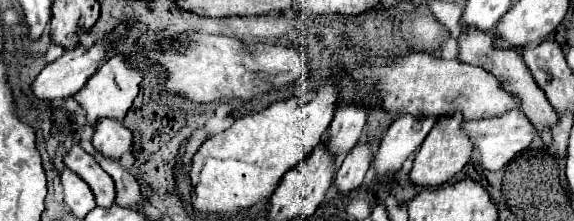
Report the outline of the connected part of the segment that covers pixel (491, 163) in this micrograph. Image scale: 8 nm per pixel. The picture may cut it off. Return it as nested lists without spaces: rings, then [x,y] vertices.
[[[520,109],[506,111],[500,117],[466,121],[464,131],[468,131],[468,135],[474,143],[474,159],[478,159],[484,165],[484,169],[490,169],[490,171],[502,169],[512,157],[516,157],[518,153],[528,149],[528,145],[536,137],[536,127],[528,121],[528,117]]]

